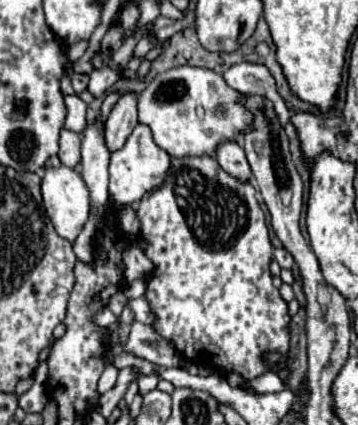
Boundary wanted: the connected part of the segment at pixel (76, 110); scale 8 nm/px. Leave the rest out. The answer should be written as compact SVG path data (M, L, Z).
M76 95L66 97L66 123L64 129L70 129L74 133L80 133L86 127L86 103L78 99Z

